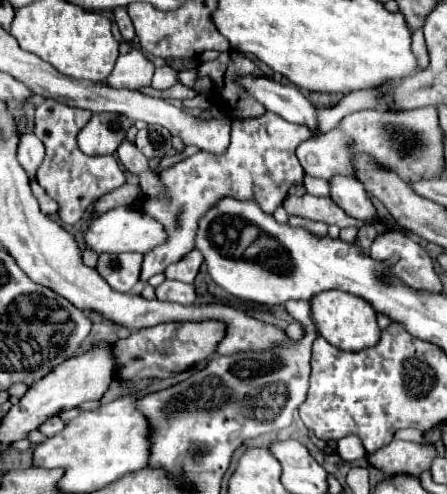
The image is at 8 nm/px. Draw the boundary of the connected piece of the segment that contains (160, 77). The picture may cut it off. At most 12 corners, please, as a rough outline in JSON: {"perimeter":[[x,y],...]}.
{"perimeter":[[171,66],[155,70],[153,88],[165,90],[177,84],[177,70]]}

